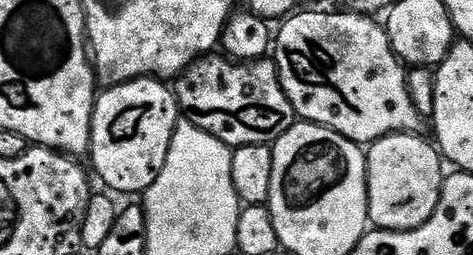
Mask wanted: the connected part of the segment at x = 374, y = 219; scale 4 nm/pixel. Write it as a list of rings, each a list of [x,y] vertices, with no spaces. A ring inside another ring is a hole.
[[[397,132],[369,145],[366,152],[366,185],[370,224],[375,229],[403,232],[424,226],[424,222],[432,218],[442,193],[444,160],[437,147],[424,137],[412,132]]]

